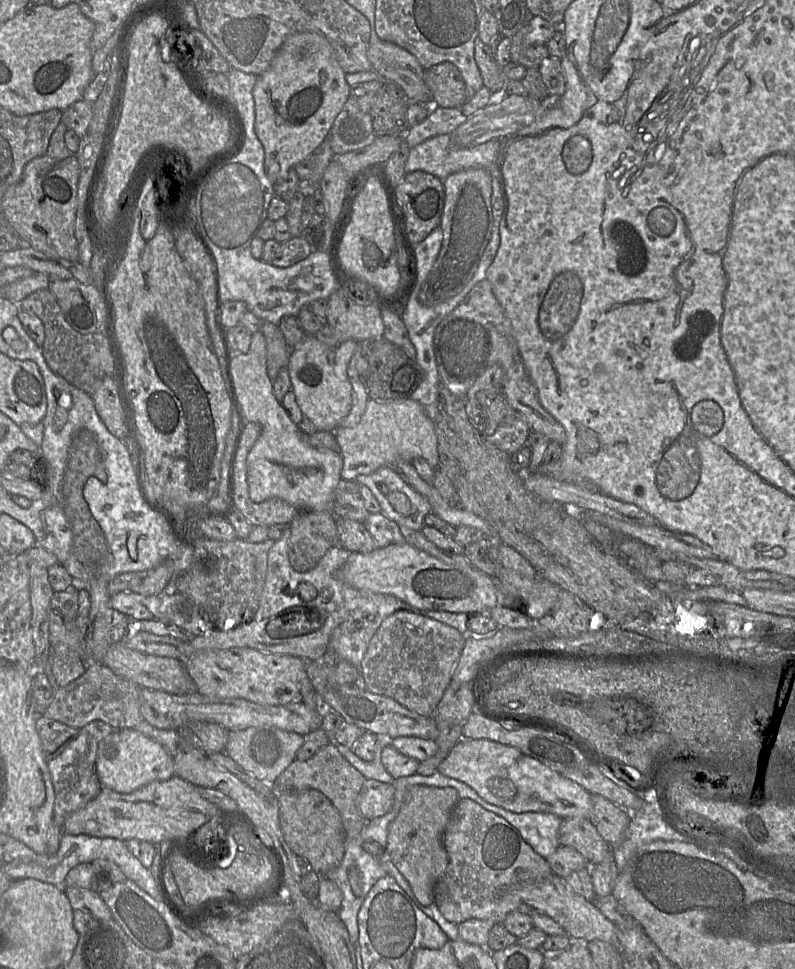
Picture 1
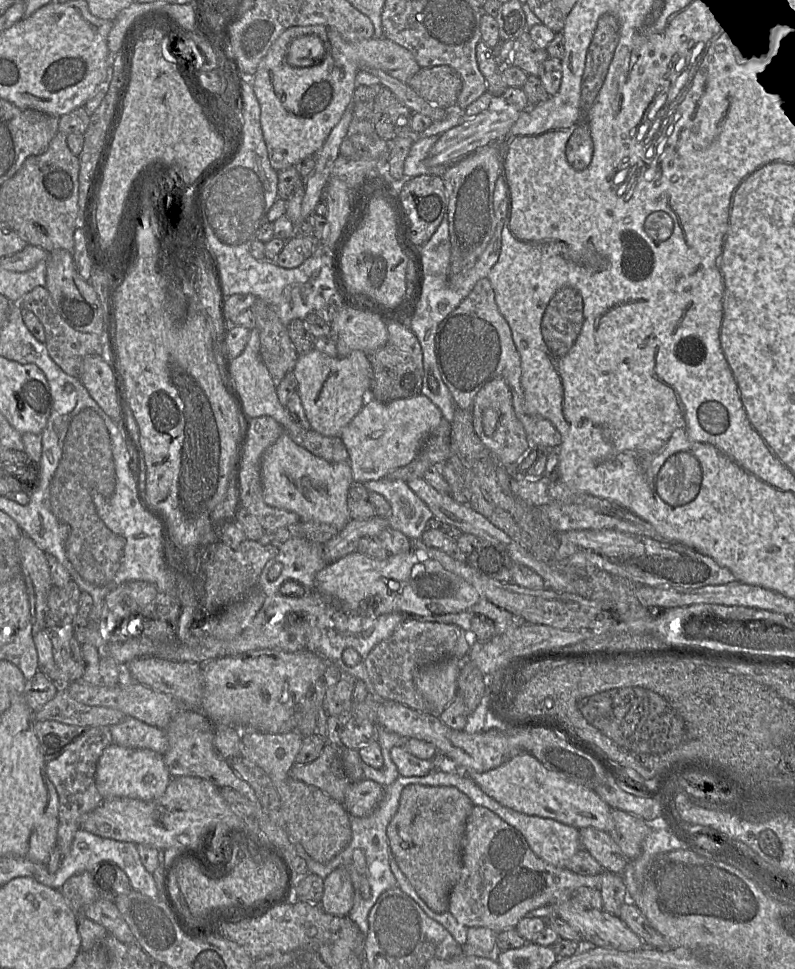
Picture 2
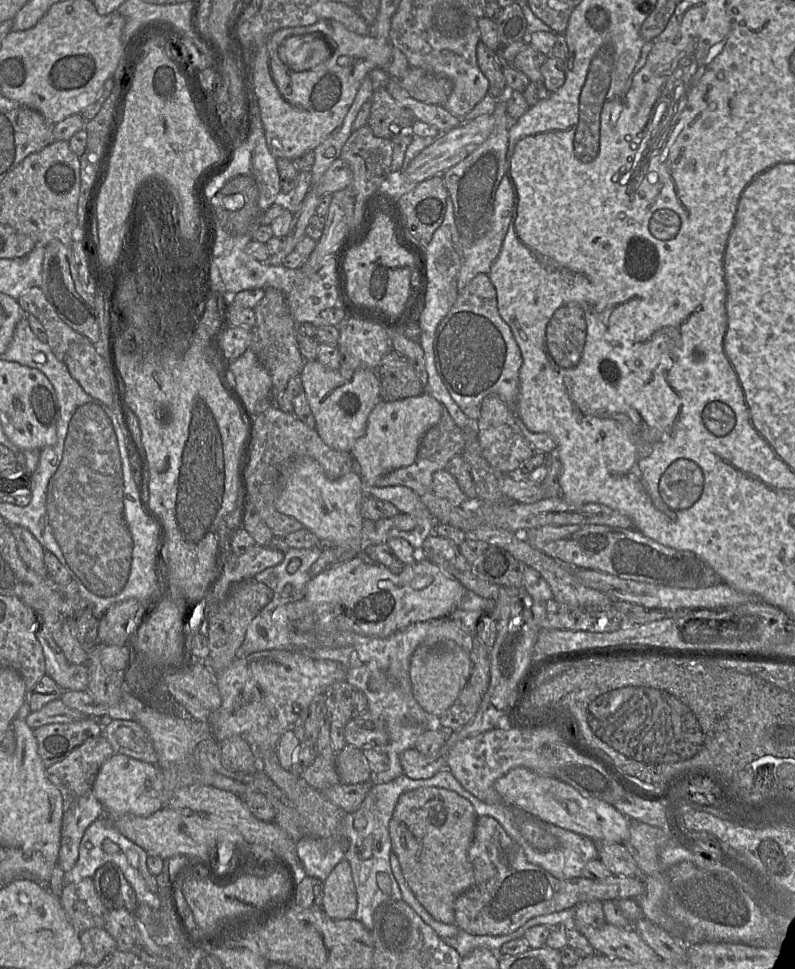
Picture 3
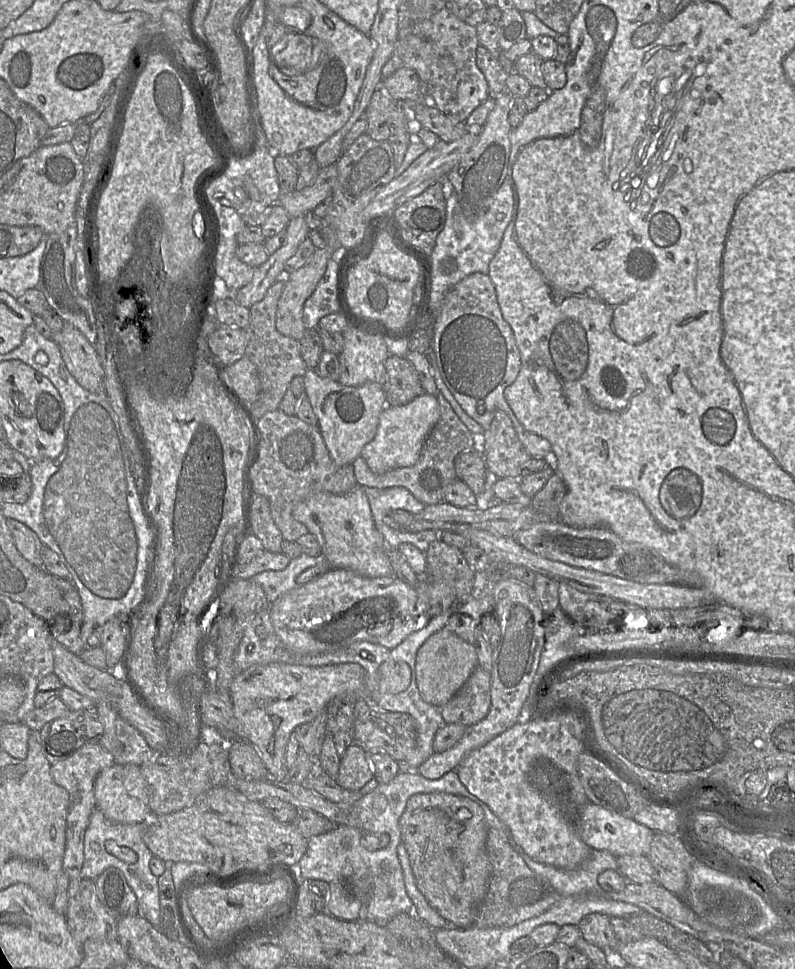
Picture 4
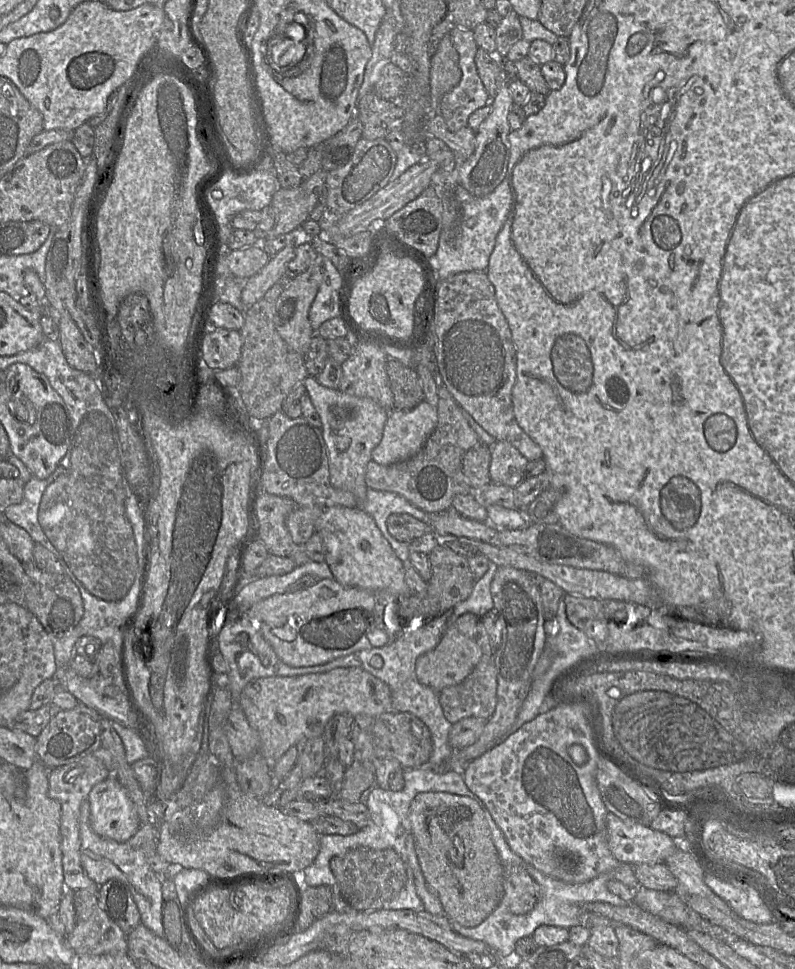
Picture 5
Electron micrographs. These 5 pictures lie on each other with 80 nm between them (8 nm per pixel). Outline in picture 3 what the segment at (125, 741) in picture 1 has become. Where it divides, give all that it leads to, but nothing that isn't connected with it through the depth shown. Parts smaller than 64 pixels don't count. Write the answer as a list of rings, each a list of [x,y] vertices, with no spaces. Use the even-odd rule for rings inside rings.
[[[112,754],[100,766],[92,786],[92,794],[101,803],[104,814],[108,817],[126,814],[150,816],[163,807],[160,768],[122,754]]]

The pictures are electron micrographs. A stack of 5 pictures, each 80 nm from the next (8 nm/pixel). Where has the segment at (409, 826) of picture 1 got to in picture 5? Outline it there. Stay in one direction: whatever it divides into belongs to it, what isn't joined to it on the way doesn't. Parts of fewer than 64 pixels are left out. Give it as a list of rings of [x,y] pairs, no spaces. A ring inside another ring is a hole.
[[[421,792],[411,800],[407,819],[417,860],[428,889],[439,900],[443,914],[464,927],[479,925],[500,904],[504,894],[504,867],[491,840],[485,814],[470,797],[446,792]]]

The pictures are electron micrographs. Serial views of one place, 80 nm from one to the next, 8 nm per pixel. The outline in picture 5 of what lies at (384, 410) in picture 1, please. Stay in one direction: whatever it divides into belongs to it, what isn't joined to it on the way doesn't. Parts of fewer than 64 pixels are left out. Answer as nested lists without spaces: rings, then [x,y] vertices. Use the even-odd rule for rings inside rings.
[[[425,400],[409,410],[389,411],[382,438],[372,451],[372,460],[380,465],[390,465],[414,457],[425,445],[437,422],[437,406],[432,406]]]

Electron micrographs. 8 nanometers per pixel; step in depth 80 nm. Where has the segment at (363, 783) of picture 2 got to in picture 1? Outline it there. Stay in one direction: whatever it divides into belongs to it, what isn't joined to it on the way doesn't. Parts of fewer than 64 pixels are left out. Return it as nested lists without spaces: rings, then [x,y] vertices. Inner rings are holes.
[[[366,779],[358,799],[361,815],[371,820],[388,813],[393,806],[394,792],[392,783]]]

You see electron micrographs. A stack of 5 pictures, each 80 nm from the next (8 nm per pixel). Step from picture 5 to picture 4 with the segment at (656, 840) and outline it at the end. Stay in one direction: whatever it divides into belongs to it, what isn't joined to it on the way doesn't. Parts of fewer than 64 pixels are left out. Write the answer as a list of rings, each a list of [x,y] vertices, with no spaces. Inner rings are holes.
[[[588,802],[580,815],[579,836],[592,850],[607,851],[614,856],[637,855],[646,856],[649,852],[654,832],[636,822],[634,818],[626,818],[603,806]]]

